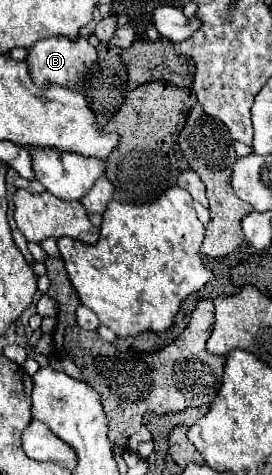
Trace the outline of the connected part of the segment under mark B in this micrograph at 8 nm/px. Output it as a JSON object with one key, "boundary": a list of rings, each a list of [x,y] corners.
{"boundary":[[[54,36],[54,38],[46,38],[36,42],[30,50],[28,50],[28,66],[32,72],[34,82],[38,82],[38,86],[50,86],[50,84],[58,84],[70,90],[80,90],[82,82],[80,76],[86,74],[86,66],[92,66],[92,62],[96,60],[96,48],[88,42],[86,36],[80,36],[76,42],[70,42],[64,36]]]}

